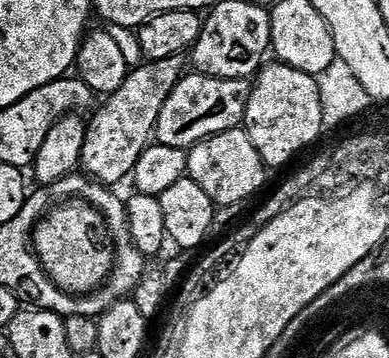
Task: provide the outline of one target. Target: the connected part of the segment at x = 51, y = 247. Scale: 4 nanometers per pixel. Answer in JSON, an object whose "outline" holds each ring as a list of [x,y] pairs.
{"outline":[[[88,202],[85,203],[69,203],[66,207],[55,208],[50,215],[48,212],[38,222],[31,240],[37,253],[37,258],[45,266],[45,272],[53,278],[53,283],[73,295],[88,295],[91,290],[96,290],[100,287],[109,278],[110,272],[113,271],[115,258],[109,225],[106,223],[104,215],[101,214],[98,208]]]}

